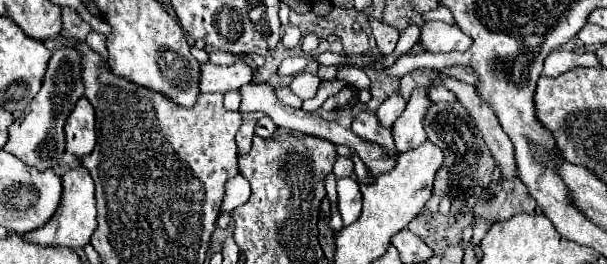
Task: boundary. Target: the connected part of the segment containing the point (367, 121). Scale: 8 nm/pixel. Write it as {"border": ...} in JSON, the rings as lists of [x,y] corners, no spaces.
{"border":[[[359,111],[351,123],[353,133],[357,133],[363,141],[381,145],[381,149],[385,149],[387,157],[395,155],[395,141],[393,141],[393,129],[391,127],[383,127],[377,119],[375,111]]]}

